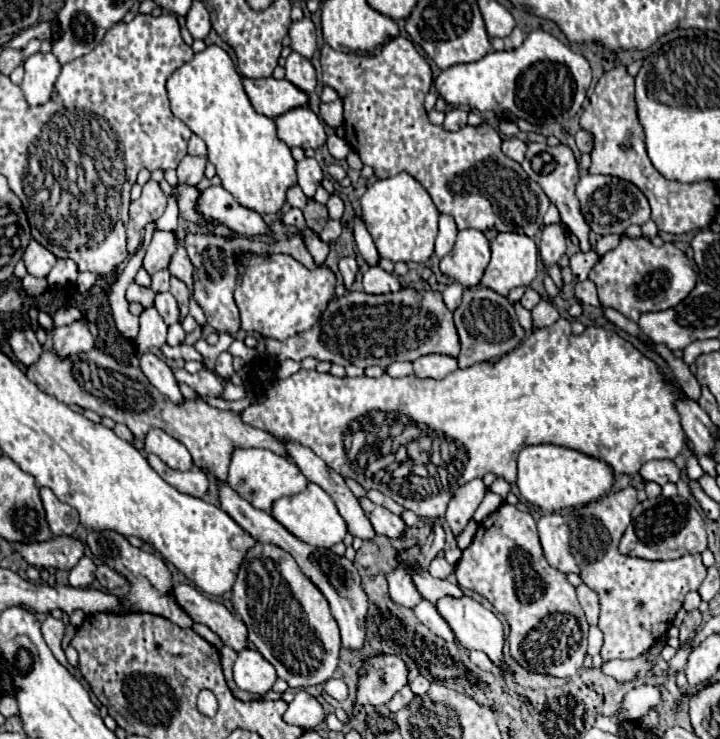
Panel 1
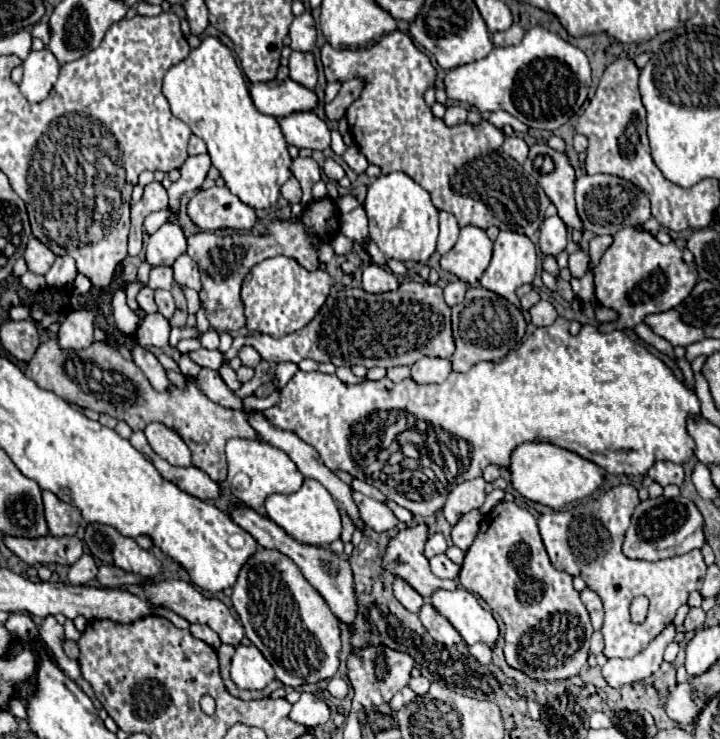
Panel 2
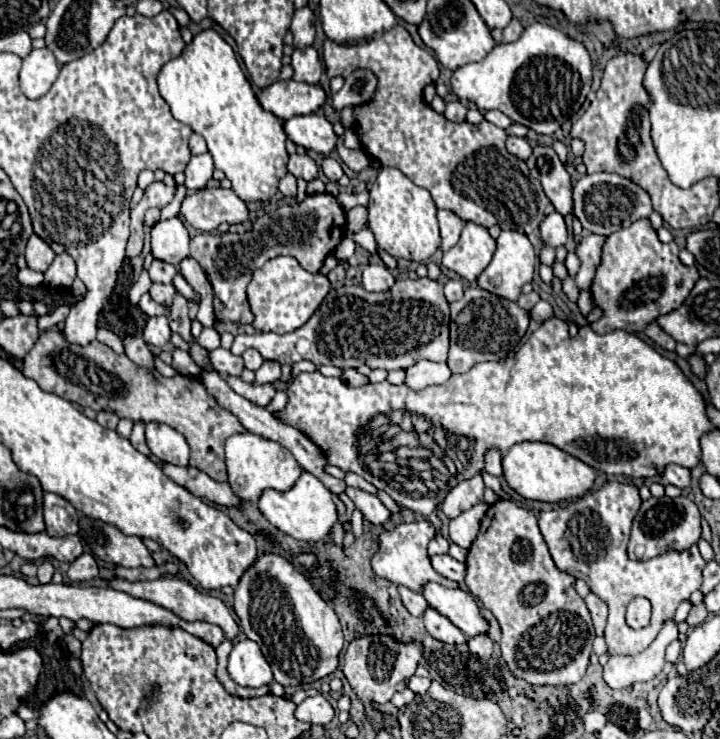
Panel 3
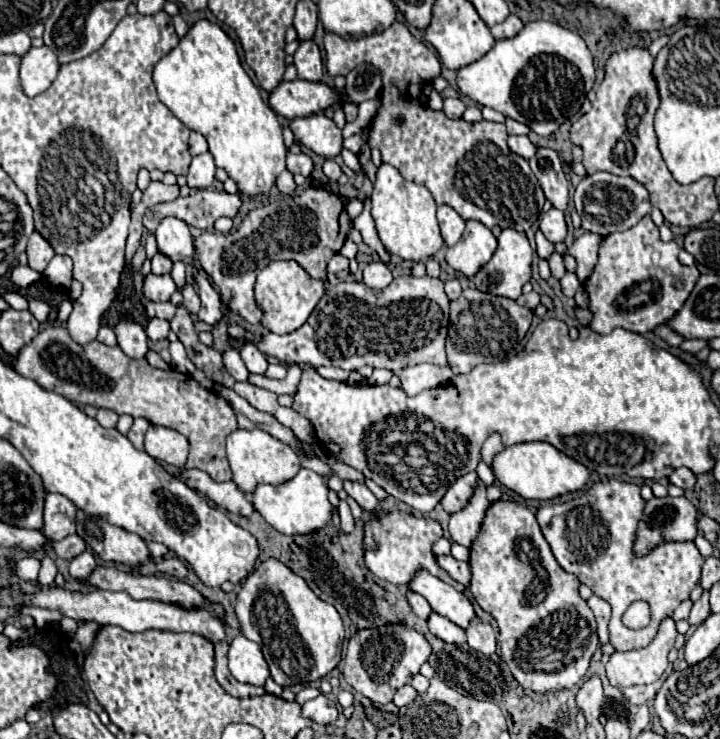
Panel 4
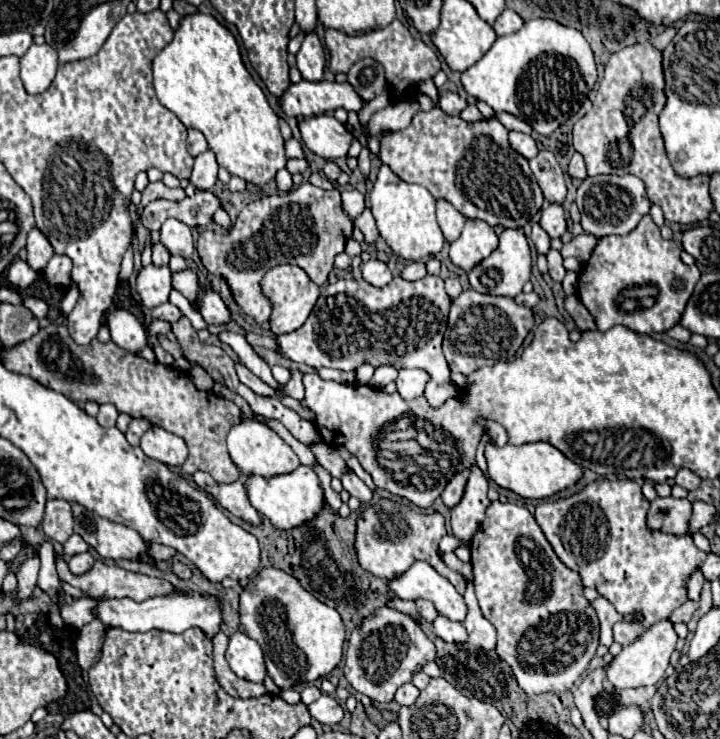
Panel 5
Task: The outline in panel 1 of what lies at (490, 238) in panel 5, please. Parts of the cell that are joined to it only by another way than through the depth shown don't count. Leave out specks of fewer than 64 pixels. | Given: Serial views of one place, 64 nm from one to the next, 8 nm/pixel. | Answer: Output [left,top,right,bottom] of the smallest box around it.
[440,228,490,288]

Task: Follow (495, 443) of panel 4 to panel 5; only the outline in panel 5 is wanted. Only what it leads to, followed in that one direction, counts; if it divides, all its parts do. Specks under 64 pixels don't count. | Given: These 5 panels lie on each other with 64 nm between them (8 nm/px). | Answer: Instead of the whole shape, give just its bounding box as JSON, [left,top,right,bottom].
[479,419,508,446]

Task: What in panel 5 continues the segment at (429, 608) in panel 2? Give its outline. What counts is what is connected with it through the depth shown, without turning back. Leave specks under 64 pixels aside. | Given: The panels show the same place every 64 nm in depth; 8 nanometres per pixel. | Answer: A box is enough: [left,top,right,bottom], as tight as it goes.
[432,616,468,644]

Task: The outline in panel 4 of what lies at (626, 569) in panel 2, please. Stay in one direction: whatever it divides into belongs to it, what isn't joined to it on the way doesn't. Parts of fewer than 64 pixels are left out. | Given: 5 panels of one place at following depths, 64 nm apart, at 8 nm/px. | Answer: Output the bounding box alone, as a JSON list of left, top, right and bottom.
[536,480,704,650]

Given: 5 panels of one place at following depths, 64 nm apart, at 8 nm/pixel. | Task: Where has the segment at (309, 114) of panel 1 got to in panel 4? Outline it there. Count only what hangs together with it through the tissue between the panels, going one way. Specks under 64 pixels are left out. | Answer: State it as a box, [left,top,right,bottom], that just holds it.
[290,114,342,158]

